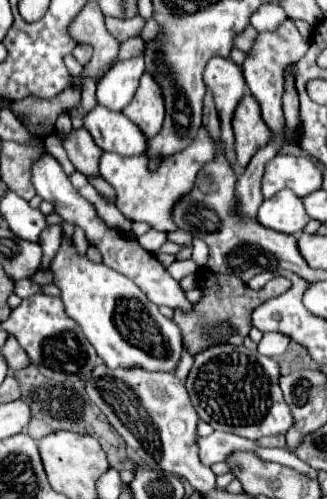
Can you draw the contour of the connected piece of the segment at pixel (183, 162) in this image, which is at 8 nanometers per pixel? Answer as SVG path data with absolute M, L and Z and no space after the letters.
M201 127L197 139L189 145L189 149L175 153L173 157L165 159L157 171L149 171L149 159L147 155L135 155L135 157L123 157L115 153L103 153L99 161L101 177L115 189L117 193L117 209L131 221L143 221L151 225L157 231L173 231L177 229L171 219L173 205L191 191L195 177L199 169L211 161L215 155L215 143L209 137L209 133Z

